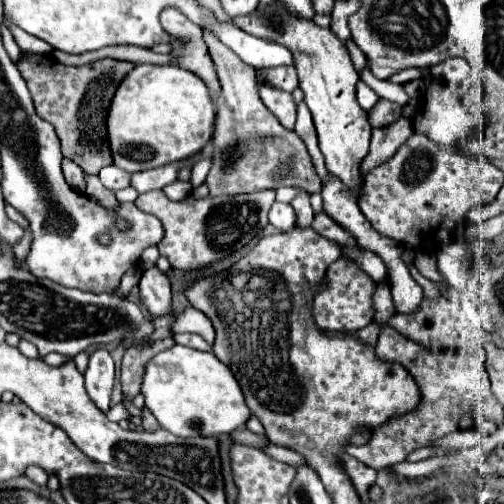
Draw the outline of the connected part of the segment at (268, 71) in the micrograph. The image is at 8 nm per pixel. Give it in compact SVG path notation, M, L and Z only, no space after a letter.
M278 66L278 68L258 68L256 70L256 84L272 84L278 90L290 92L298 86L298 76L294 66Z

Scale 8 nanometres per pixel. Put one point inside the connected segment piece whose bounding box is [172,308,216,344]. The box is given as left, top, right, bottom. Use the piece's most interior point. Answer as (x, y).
(191, 320)

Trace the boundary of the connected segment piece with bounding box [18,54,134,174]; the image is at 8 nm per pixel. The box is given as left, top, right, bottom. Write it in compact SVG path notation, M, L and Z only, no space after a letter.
M26 56L18 62L18 70L28 84L38 116L50 122L62 142L62 154L76 162L84 172L98 174L100 168L112 164L106 138L106 112L120 80L134 68L130 62L98 60L86 66L64 66L52 56Z

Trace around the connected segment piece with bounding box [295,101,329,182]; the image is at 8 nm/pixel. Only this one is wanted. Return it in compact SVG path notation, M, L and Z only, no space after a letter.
M301 101L297 105L295 131L305 142L319 178L322 182L326 182L326 178L328 178L329 173L325 167L324 157L318 146L318 139L312 115L304 101Z

